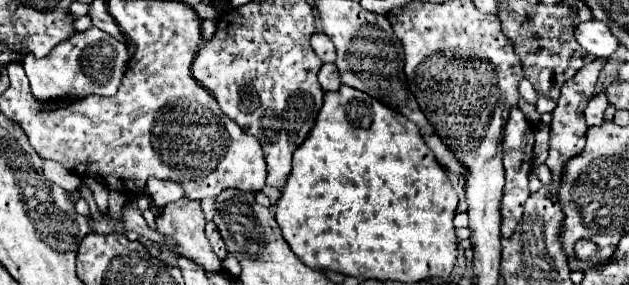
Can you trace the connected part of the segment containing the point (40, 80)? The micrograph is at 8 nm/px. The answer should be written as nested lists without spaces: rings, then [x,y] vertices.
[[[92,26],[86,32],[76,32],[70,38],[66,38],[64,42],[54,46],[52,52],[46,54],[44,58],[26,54],[22,66],[30,80],[32,94],[38,100],[58,100],[66,96],[82,98],[88,94],[100,94],[100,96],[116,94],[120,80],[126,72],[128,60],[130,54],[126,50],[126,44]]]

